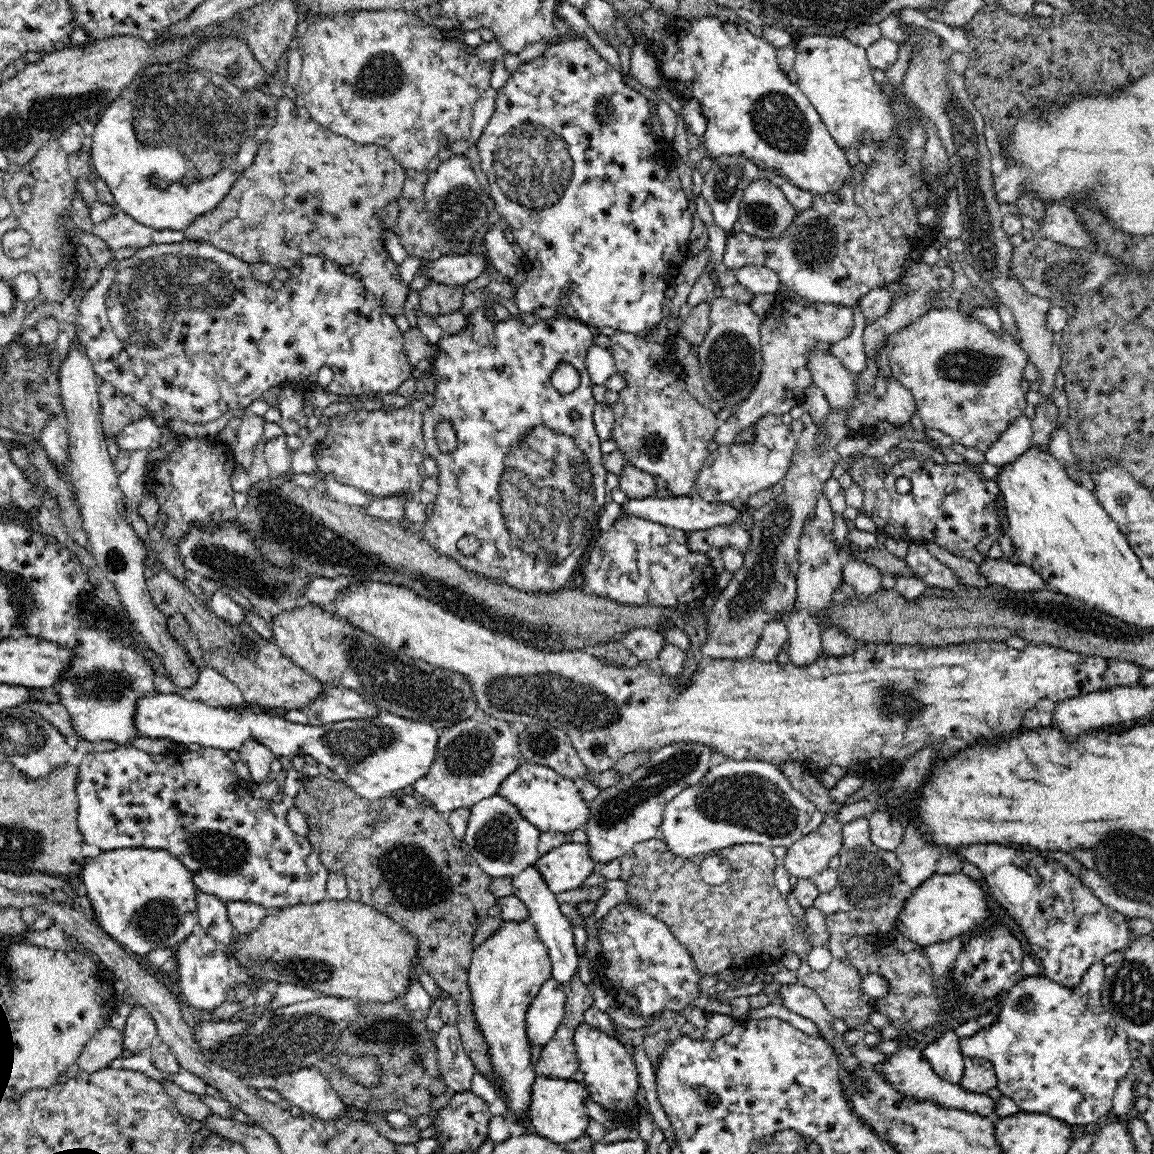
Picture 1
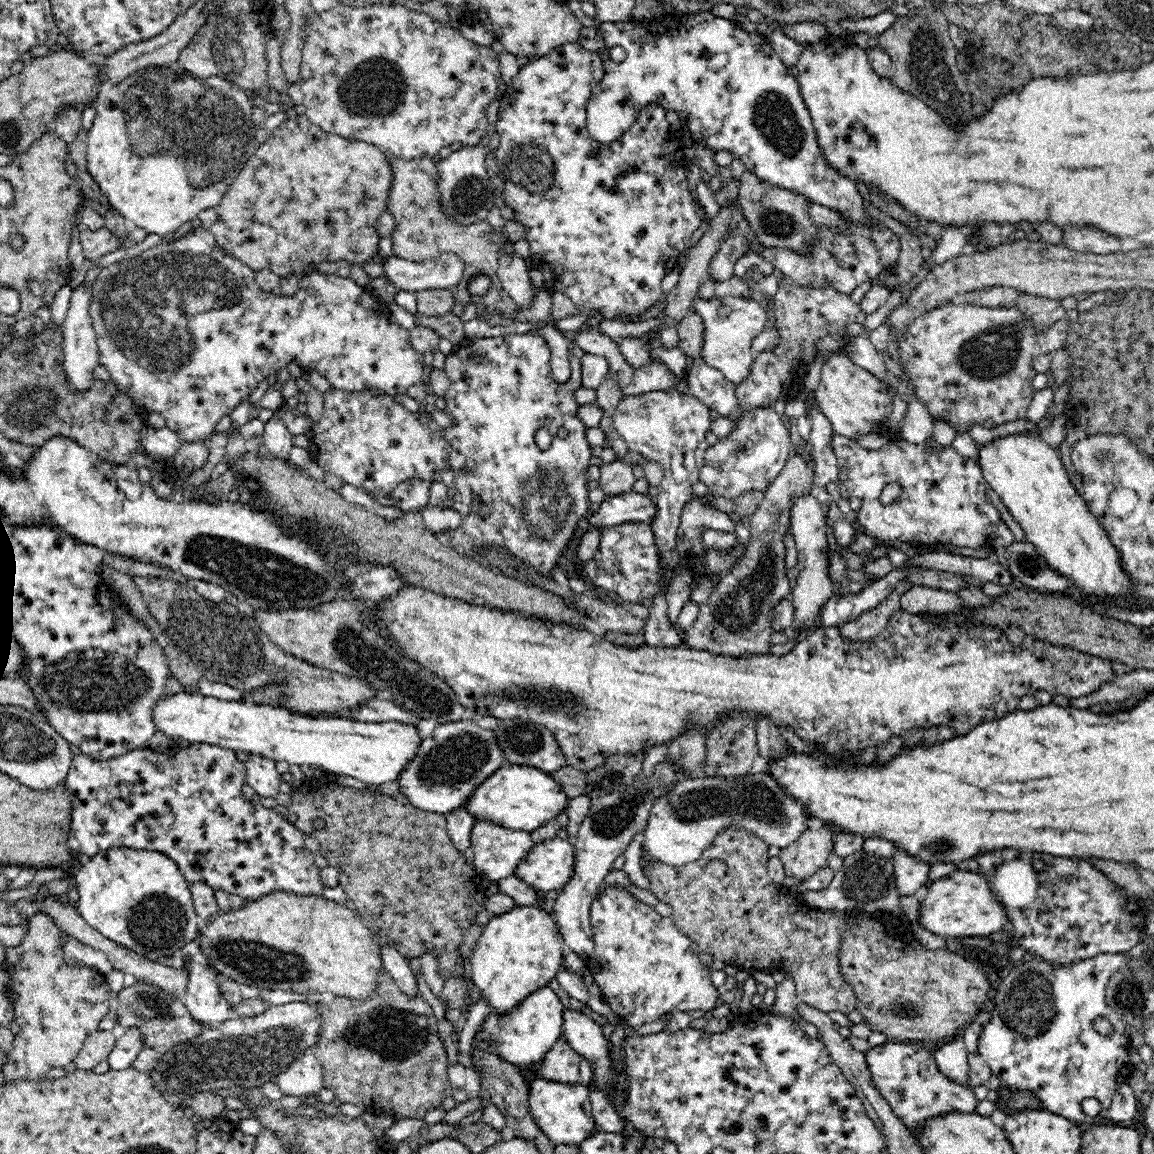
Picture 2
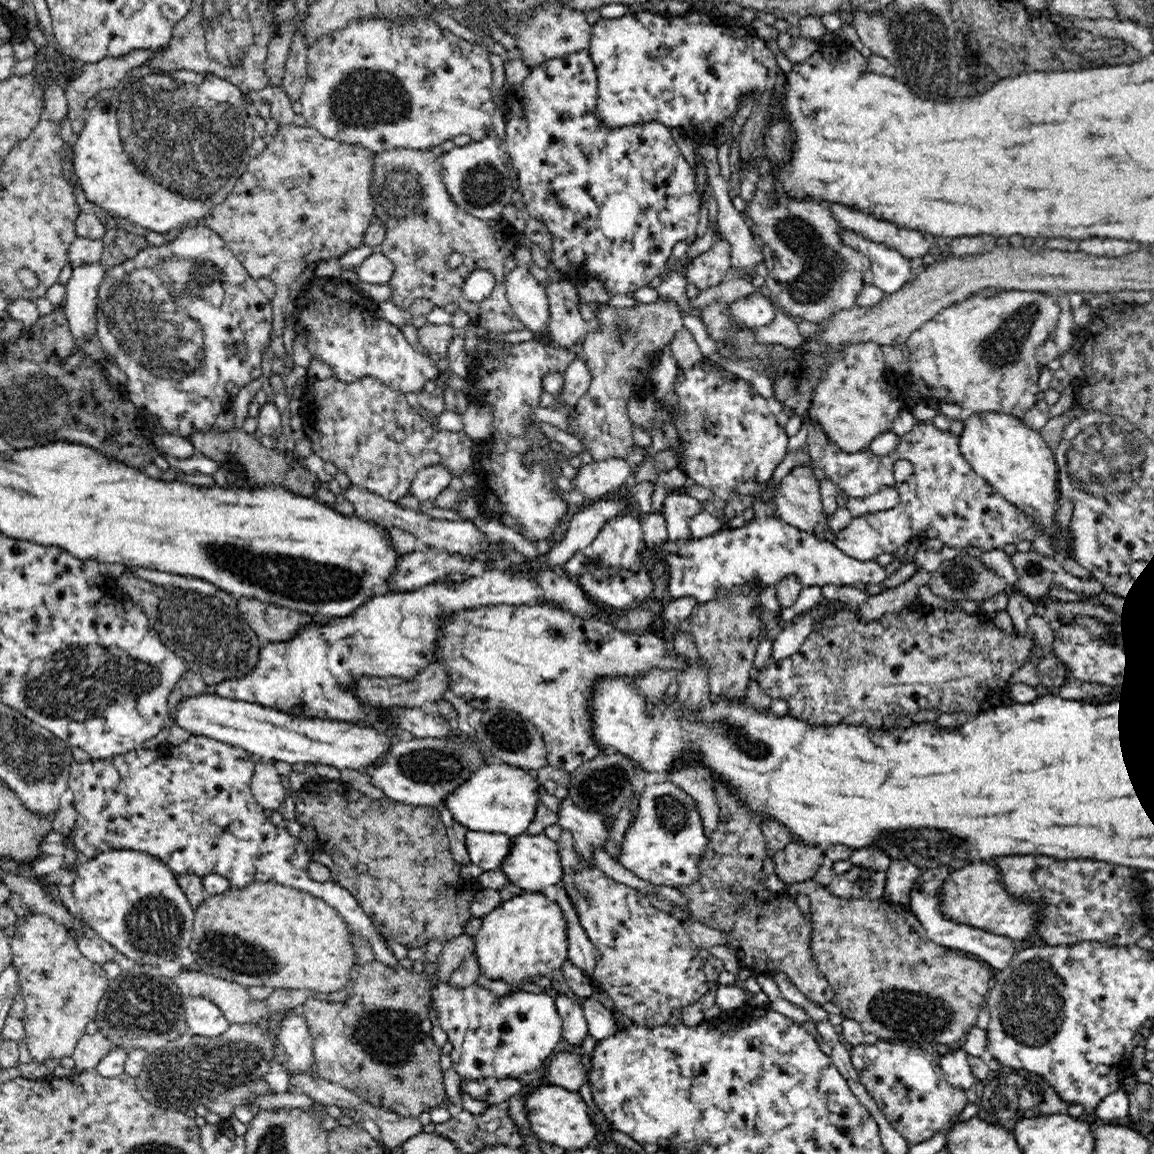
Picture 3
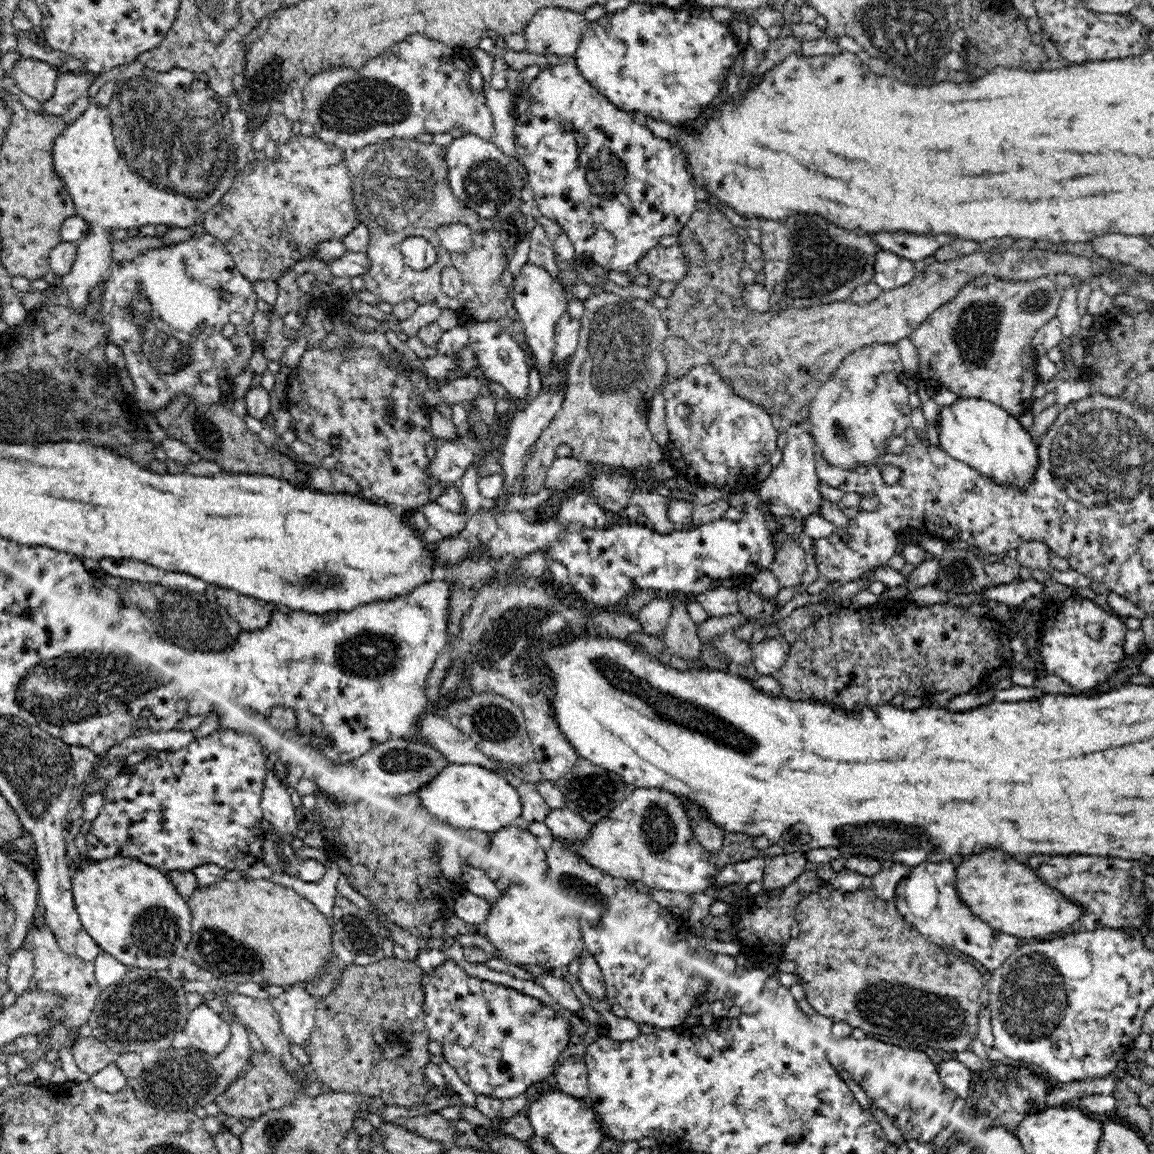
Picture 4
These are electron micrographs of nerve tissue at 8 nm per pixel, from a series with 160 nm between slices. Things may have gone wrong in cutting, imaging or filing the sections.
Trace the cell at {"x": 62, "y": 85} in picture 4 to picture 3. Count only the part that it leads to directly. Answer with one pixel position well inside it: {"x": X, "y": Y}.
{"x": 96, "y": 78}

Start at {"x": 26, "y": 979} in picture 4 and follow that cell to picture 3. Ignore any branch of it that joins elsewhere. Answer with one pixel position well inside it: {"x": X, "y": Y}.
{"x": 7, "y": 987}

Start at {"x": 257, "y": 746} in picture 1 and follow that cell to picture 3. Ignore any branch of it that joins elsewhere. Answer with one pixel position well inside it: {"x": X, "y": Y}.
{"x": 266, "y": 787}

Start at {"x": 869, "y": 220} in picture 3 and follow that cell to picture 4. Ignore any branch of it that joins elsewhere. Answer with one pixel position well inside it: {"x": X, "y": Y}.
{"x": 917, "y": 248}

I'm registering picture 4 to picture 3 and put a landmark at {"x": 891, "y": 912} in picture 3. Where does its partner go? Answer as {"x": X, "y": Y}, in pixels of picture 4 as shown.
{"x": 887, "y": 910}

